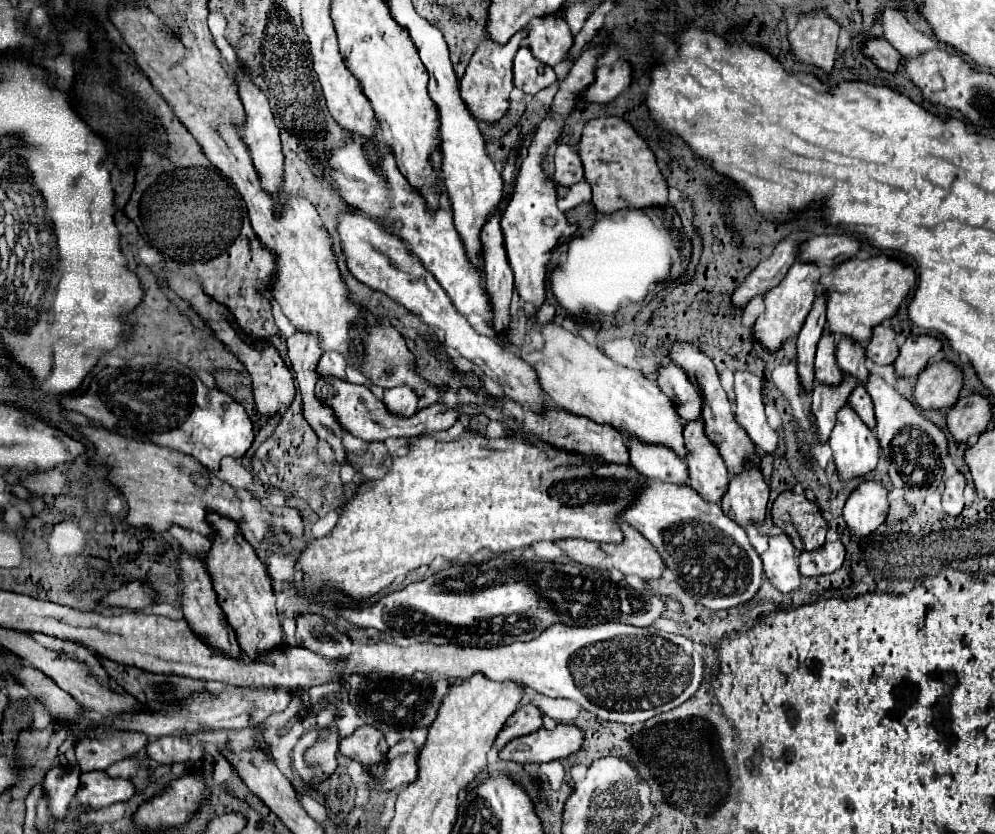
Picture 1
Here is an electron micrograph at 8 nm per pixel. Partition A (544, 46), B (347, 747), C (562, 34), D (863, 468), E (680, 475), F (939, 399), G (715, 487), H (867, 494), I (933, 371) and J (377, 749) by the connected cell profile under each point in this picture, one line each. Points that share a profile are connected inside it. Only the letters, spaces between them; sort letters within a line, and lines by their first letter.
A C
B J
D
E
F I
G
H

